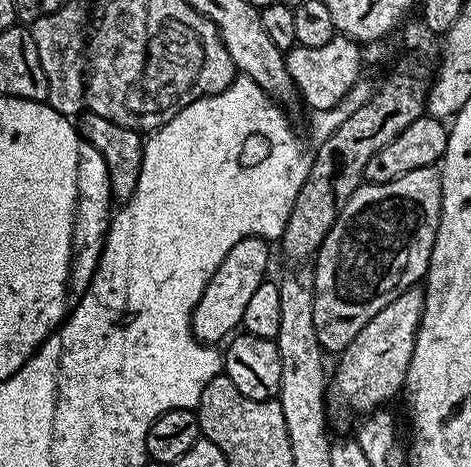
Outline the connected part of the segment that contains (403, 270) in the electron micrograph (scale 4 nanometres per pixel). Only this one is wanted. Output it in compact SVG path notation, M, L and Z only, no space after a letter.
M437 167L408 170L392 182L363 182L351 194L312 264L316 334L323 353L341 354L364 330L364 322L425 277L441 213L442 173Z

